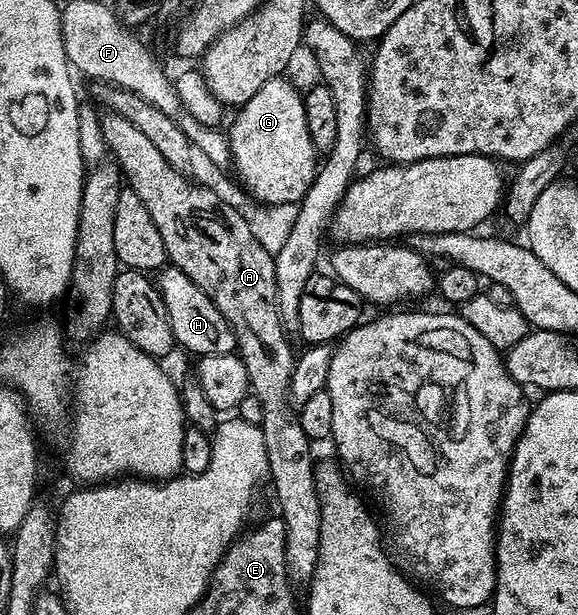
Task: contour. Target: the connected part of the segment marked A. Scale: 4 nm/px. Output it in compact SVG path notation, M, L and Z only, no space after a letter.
M112 112L100 115L101 140L106 151L109 150L112 161L121 171L124 185L143 200L147 212L151 212L151 220L155 220L155 228L159 228L159 236L163 236L165 253L172 265L179 267L202 292L211 299L215 308L223 312L227 324L233 329L237 341L236 353L240 354L243 364L247 368L249 389L255 396L259 396L259 404L263 404L263 420L261 431L265 437L267 448L267 464L269 465L268 481L273 482L273 494L281 505L279 517L287 528L287 572L289 581L294 587L301 588L313 581L313 573L317 567L319 556L319 536L321 535L321 501L317 495L317 475L315 473L315 458L309 455L311 443L307 436L303 436L303 428L295 420L294 411L289 401L289 385L293 372L295 349L285 332L285 325L281 322L277 307L277 293L275 292L275 264L273 255L251 236L247 223L239 214L232 201L224 202L213 190L192 182L182 171L177 170L163 155L159 148L131 124L123 116Z

